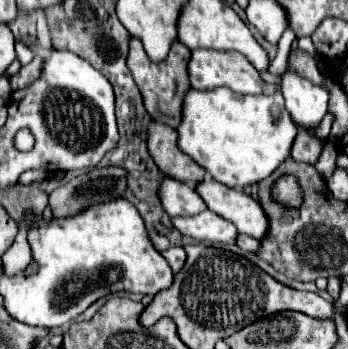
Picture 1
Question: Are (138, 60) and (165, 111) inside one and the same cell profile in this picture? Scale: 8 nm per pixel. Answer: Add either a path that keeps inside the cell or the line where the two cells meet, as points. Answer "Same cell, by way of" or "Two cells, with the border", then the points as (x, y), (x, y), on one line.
Same cell, by way of (161, 101)

